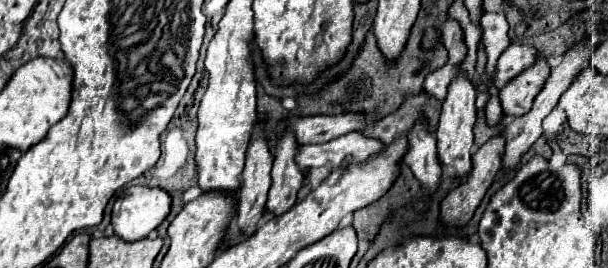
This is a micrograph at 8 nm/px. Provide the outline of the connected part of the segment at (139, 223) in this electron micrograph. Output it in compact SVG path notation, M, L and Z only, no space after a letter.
M126 187L114 203L112 227L124 241L148 237L170 213L172 197L162 187Z

